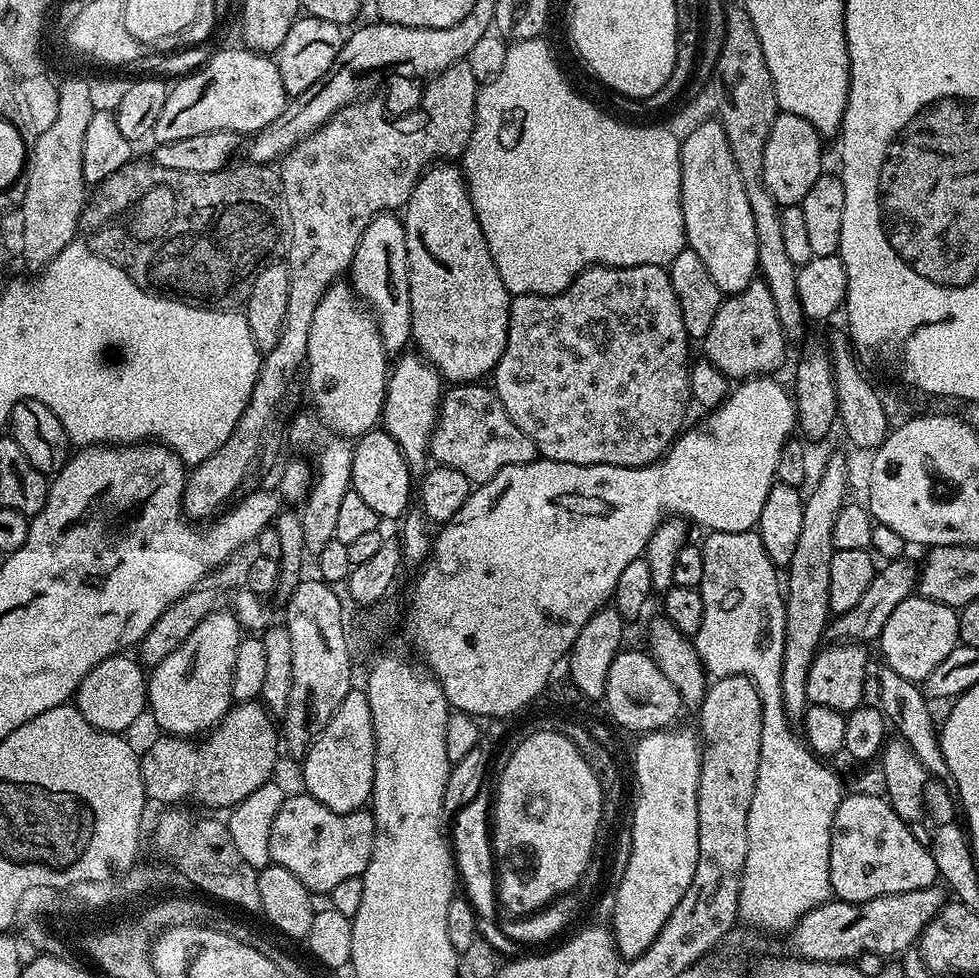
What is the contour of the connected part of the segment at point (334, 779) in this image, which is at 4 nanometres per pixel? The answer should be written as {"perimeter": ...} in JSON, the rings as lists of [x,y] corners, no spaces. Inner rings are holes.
{"perimeter":[[[353,690],[346,694],[346,698],[342,698],[330,722],[326,722],[324,729],[315,736],[302,757],[303,791],[335,812],[361,811],[372,799],[375,761],[376,739],[368,693]]]}

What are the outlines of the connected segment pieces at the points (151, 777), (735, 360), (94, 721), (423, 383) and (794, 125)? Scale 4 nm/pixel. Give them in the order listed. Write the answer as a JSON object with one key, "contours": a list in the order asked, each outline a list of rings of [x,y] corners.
{"contours":[[[[236,702],[229,708],[228,713],[220,720],[219,724],[207,733],[206,738],[201,739],[199,743],[193,742],[191,739],[182,736],[169,736],[167,734],[157,735],[157,740],[149,746],[140,756],[140,773],[142,774],[142,786],[144,787],[144,795],[149,801],[157,800],[158,803],[164,804],[160,806],[184,806],[187,800],[192,804],[201,804],[204,808],[224,808],[223,810],[231,810],[236,807],[238,802],[242,802],[242,798],[250,798],[250,794],[254,794],[254,790],[258,790],[258,786],[269,783],[273,779],[272,771],[276,768],[276,744],[278,748],[278,728],[274,725],[273,717],[267,708],[260,702]]],[[[759,278],[741,292],[725,295],[720,302],[718,314],[708,333],[704,335],[703,355],[722,375],[739,382],[754,376],[776,374],[784,364],[786,337],[774,310],[774,297],[770,286]]],[[[117,654],[98,662],[82,678],[74,697],[74,706],[94,726],[103,732],[115,732],[117,734],[127,733],[127,728],[139,718],[145,715],[146,701],[148,699],[148,681],[145,669],[139,659],[133,658],[128,654]]],[[[404,354],[400,360],[391,365],[388,377],[388,391],[384,393],[384,415],[382,427],[384,431],[398,442],[402,454],[408,463],[408,469],[413,474],[425,471],[429,463],[428,443],[440,413],[440,398],[442,395],[442,377],[423,356],[419,354]]],[[[780,112],[774,126],[770,130],[770,138],[766,138],[766,150],[762,158],[762,174],[766,190],[781,206],[799,206],[806,198],[806,193],[814,182],[825,171],[824,148],[820,131],[806,118],[798,118],[798,114]]]]}

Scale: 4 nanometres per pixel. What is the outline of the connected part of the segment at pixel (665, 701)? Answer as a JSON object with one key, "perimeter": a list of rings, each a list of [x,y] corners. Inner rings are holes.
{"perimeter":[[[621,650],[616,653],[614,662],[610,662],[610,674],[606,674],[606,690],[602,701],[603,707],[608,707],[613,722],[635,734],[671,729],[682,709],[682,701],[673,682],[666,678],[655,659],[647,651],[644,652]]]}

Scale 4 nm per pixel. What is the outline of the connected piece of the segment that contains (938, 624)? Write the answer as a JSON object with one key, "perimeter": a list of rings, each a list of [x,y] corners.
{"perimeter":[[[913,594],[906,597],[898,606],[894,606],[894,614],[886,618],[886,626],[882,626],[880,631],[878,647],[884,655],[883,663],[890,670],[900,674],[902,678],[922,682],[930,674],[930,670],[934,670],[934,666],[938,666],[938,662],[942,662],[942,658],[946,658],[946,654],[950,654],[950,650],[954,650],[959,643],[960,617],[957,609],[940,604],[937,600],[927,600],[924,596]]]}

